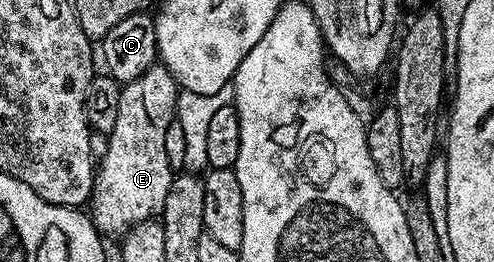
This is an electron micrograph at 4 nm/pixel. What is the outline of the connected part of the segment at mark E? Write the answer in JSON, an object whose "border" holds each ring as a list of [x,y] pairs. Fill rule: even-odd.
{"border":[[[160,63],[122,88],[119,119],[108,134],[107,155],[95,169],[91,220],[98,233],[124,235],[160,214],[175,176],[167,159],[167,127],[175,120],[178,94],[172,71]]]}

